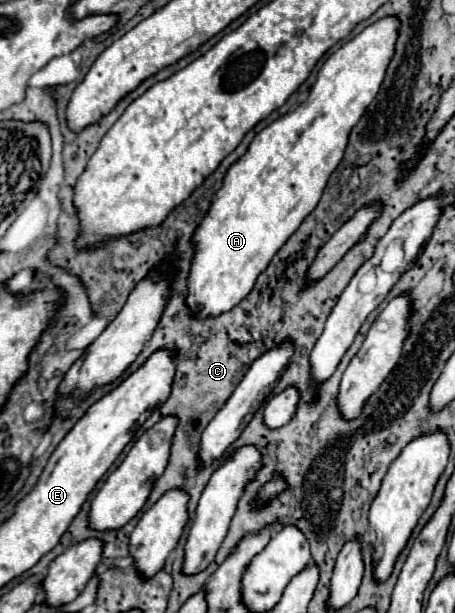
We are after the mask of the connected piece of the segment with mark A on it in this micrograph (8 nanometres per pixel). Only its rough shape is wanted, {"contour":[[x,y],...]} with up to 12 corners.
{"contour":[[384,17],[264,127],[192,237],[186,307],[238,305],[318,205],[394,57]]}

